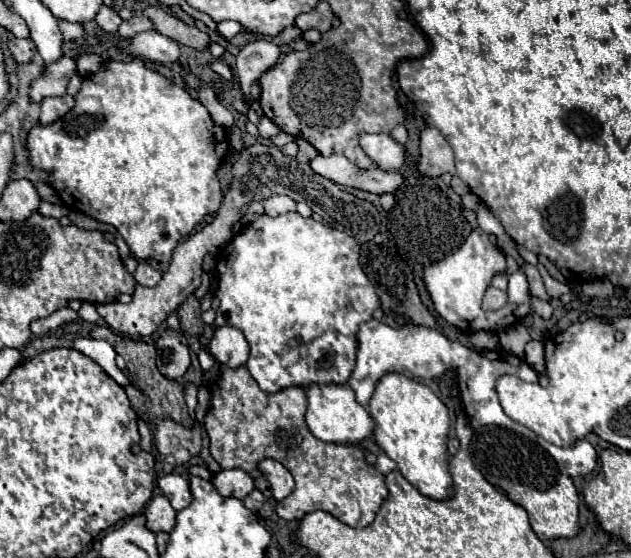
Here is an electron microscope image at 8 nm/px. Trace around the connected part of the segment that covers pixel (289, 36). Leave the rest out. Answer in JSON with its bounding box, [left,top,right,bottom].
[267,27,301,45]

